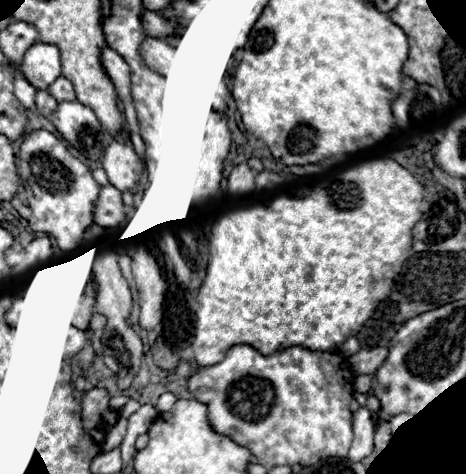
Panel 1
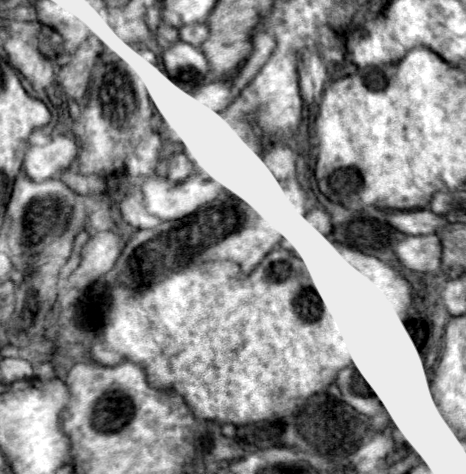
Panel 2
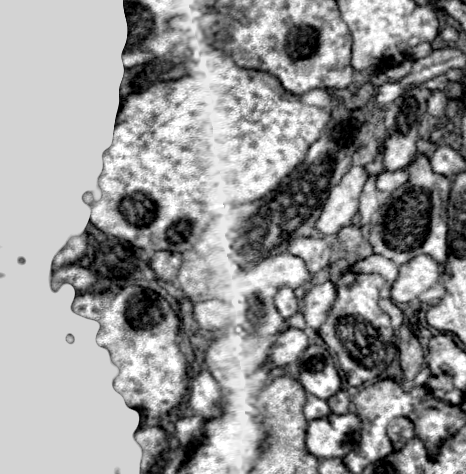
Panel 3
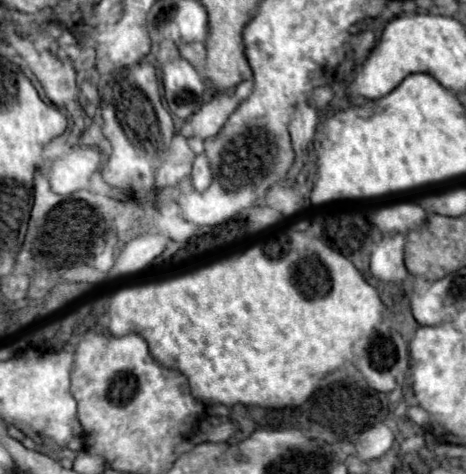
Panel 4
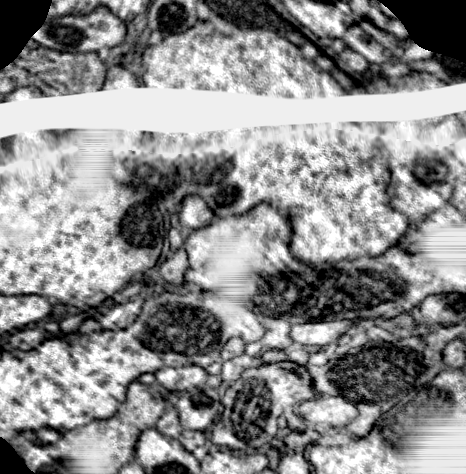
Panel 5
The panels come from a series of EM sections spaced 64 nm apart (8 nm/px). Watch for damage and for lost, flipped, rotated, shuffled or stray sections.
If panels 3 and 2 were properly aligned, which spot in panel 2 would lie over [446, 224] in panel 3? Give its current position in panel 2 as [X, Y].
[7, 209]

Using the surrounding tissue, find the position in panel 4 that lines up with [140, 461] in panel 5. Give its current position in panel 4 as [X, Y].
[194, 6]

